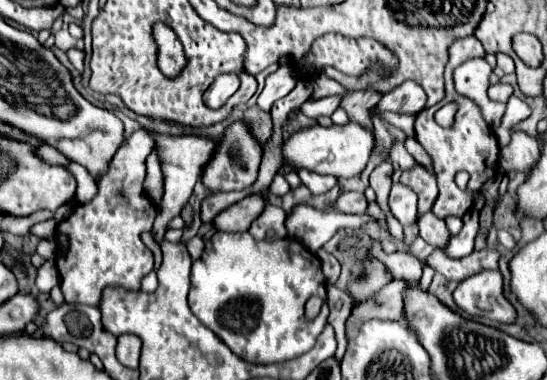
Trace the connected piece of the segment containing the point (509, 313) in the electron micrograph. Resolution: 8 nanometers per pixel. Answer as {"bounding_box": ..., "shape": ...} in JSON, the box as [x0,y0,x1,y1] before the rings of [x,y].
{"bounding_box":[454,271,518,323],"shape":[[[480,271],[478,275],[472,275],[468,279],[464,279],[456,291],[454,291],[454,303],[466,311],[468,315],[474,317],[488,317],[492,321],[500,321],[500,323],[516,323],[518,313],[514,309],[514,305],[504,297],[504,277],[500,271]]]}

